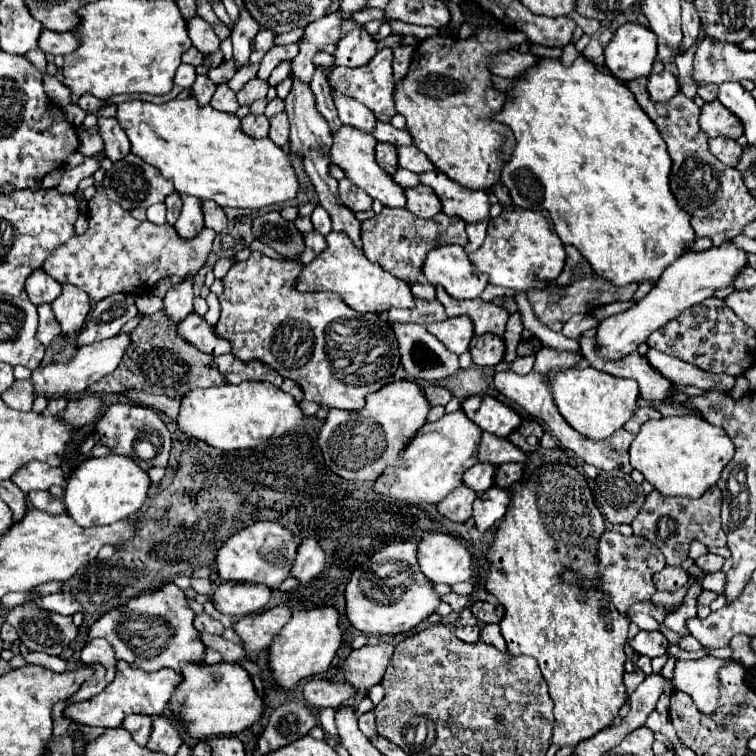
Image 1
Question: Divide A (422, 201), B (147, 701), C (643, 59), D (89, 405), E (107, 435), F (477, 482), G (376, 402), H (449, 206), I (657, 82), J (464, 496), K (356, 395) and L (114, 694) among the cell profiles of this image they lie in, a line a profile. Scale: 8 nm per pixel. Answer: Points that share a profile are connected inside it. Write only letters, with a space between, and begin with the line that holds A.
A
B L
C
D
E
F
G
H
I
J
K

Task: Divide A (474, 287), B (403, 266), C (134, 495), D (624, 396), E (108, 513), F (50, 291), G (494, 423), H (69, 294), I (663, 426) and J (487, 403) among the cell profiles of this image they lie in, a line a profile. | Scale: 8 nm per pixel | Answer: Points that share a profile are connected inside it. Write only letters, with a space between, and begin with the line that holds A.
A
B
C E
D
F
G J
H
I

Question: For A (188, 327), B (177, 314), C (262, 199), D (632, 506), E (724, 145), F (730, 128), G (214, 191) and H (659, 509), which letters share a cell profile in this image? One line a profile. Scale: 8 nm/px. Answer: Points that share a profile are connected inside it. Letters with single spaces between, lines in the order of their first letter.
A
B
C G
D
E
F
H

